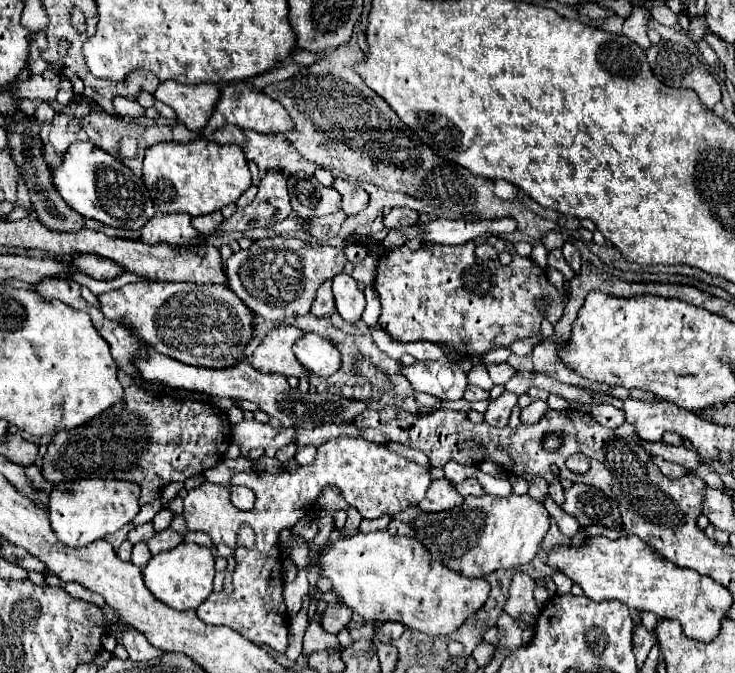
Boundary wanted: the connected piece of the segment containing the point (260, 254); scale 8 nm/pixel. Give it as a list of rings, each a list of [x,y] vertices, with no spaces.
[[[263,238],[255,240],[251,248],[239,250],[225,260],[229,288],[245,302],[249,310],[265,320],[281,324],[287,316],[303,316],[309,312],[315,290],[323,280],[335,278],[343,272],[345,256],[341,248],[317,242],[303,242],[299,238]]]

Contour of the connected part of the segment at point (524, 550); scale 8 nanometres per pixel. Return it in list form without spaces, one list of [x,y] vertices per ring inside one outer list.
[[[491,496],[465,498],[457,508],[443,512],[421,512],[409,522],[415,538],[433,554],[435,560],[457,570],[467,578],[483,578],[499,568],[515,568],[529,564],[549,530],[549,512],[543,504],[525,496]]]

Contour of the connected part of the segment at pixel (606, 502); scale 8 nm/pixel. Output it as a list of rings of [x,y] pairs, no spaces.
[[[573,484],[565,490],[565,504],[561,506],[567,514],[575,516],[581,526],[605,526],[621,530],[623,522],[617,500],[587,484]]]

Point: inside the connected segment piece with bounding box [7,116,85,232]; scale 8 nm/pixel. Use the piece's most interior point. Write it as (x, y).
(25, 145)

